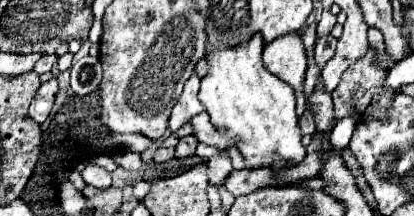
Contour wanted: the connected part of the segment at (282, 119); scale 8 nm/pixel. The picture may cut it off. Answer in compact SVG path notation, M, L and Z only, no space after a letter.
M255 34L243 46L211 50L207 54L209 74L201 80L199 100L211 116L211 124L225 138L235 140L247 168L273 168L273 156L281 156L287 168L293 168L307 154L297 126L295 90L263 66L261 52L261 34Z

